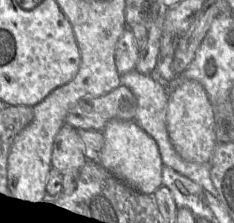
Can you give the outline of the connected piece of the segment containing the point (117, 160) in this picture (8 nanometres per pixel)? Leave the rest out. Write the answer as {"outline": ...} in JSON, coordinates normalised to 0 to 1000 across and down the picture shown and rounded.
{"outline":[[[474,538],[436,592],[444,610],[444,655],[419,726],[500,803],[573,852],[607,870],[658,874],[692,834],[697,753],[667,637],[615,583],[607,583],[577,543]]]}

